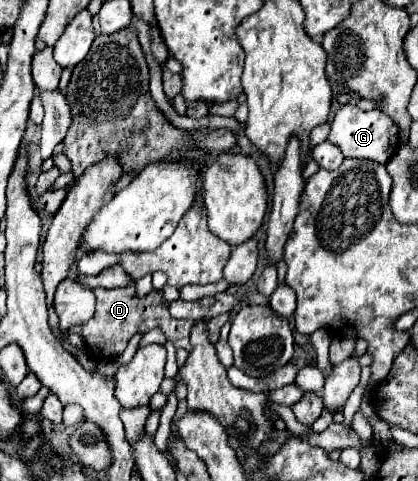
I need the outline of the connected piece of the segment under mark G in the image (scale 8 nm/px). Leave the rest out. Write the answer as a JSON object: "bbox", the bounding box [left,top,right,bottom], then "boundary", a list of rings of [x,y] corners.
{"bbox":[327,104,399,164],"boundary":[[[345,104],[335,114],[327,140],[333,142],[335,146],[339,146],[345,158],[365,158],[365,160],[375,160],[375,162],[385,164],[393,156],[393,152],[397,150],[399,128],[381,110],[363,112],[357,106],[353,106],[353,104]]]}

